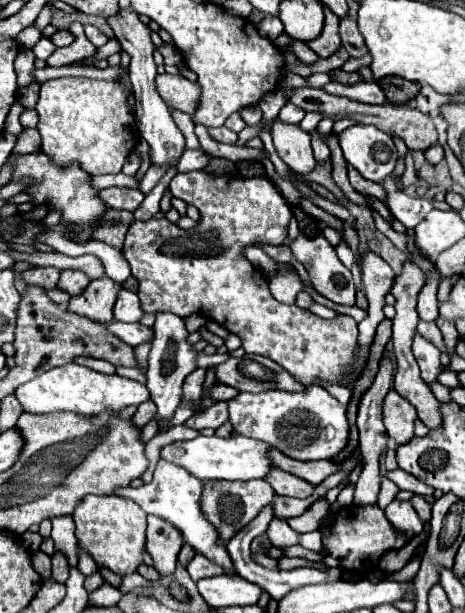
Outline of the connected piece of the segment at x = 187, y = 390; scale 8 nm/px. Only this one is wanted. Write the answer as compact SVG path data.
M198 367L194 373L190 373L190 377L186 377L184 381L184 389L182 389L182 401L190 401L194 403L194 411L198 409L200 405L200 399L202 399L202 383L204 383L204 377L206 377L206 369Z

